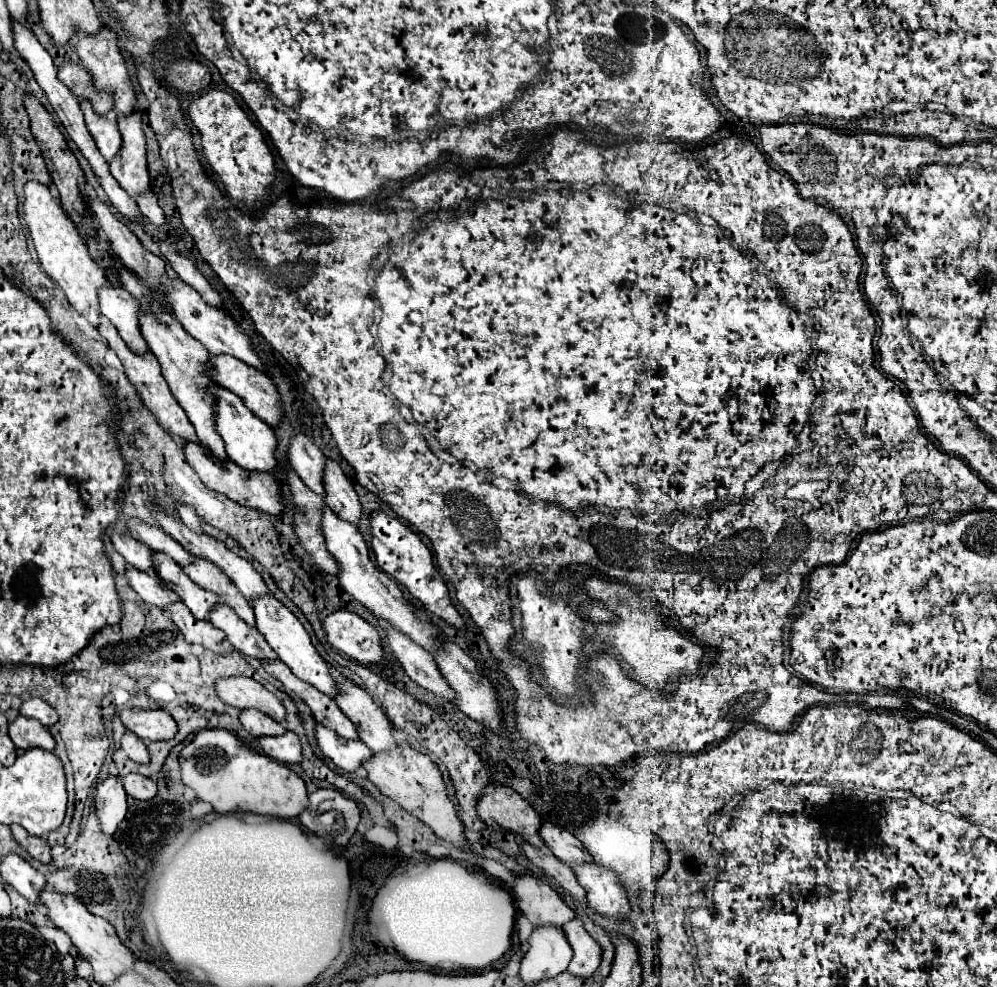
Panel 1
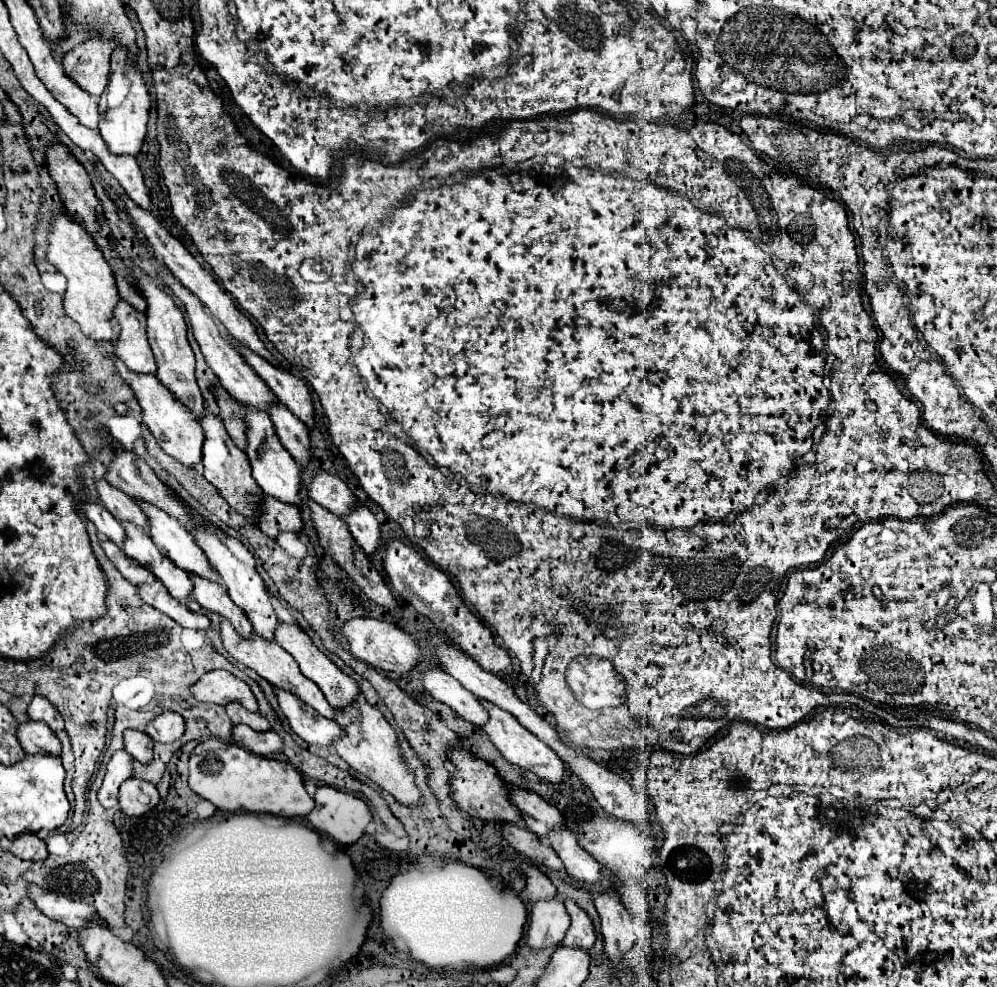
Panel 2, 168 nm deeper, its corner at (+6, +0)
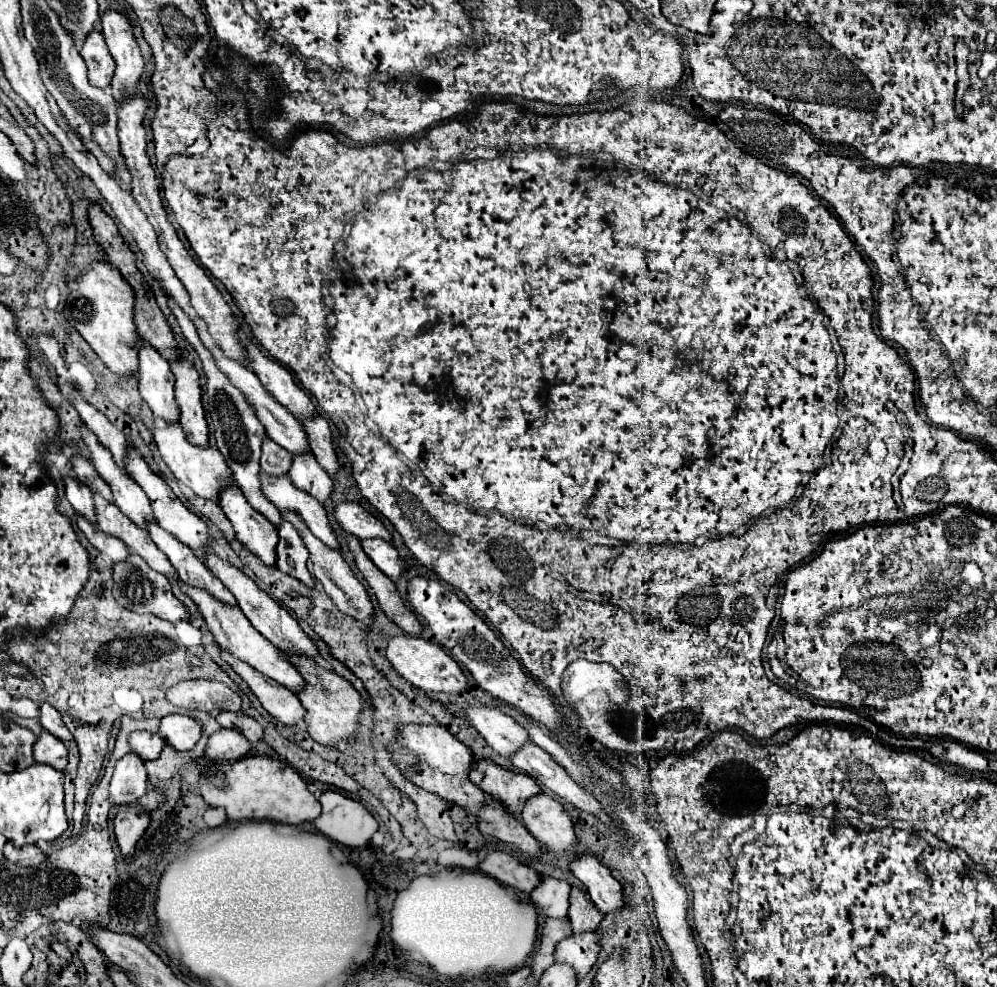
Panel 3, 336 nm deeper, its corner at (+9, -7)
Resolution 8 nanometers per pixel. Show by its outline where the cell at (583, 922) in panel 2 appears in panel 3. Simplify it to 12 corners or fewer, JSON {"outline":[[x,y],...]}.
{"outline":[[572,887],[572,933],[596,931],[604,915],[588,893]]}

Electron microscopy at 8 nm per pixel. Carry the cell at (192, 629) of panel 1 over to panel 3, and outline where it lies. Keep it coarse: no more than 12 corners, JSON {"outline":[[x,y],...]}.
{"outline":[[142,557],[116,563],[114,597],[134,613],[190,621],[170,581]]}

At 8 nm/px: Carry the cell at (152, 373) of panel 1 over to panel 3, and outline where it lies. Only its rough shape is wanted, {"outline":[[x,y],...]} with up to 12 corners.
{"outline":[[174,421],[152,427],[172,475],[218,501],[232,473],[216,447],[190,445]]}

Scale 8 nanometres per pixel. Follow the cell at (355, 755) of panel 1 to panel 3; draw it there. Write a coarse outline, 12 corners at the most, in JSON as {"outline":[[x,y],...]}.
{"outline":[[222,651],[262,707],[284,725],[304,725],[300,699]]}

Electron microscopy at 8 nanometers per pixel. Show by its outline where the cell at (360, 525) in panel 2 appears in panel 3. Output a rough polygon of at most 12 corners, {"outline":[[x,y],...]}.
{"outline":[[362,539],[364,553],[384,575],[396,581],[402,561],[388,541]]}

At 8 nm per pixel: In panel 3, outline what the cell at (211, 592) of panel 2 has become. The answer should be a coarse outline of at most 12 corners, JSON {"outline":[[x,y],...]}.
{"outline":[[158,525],[156,547],[186,585],[214,593],[236,607],[232,593],[186,545]]}

